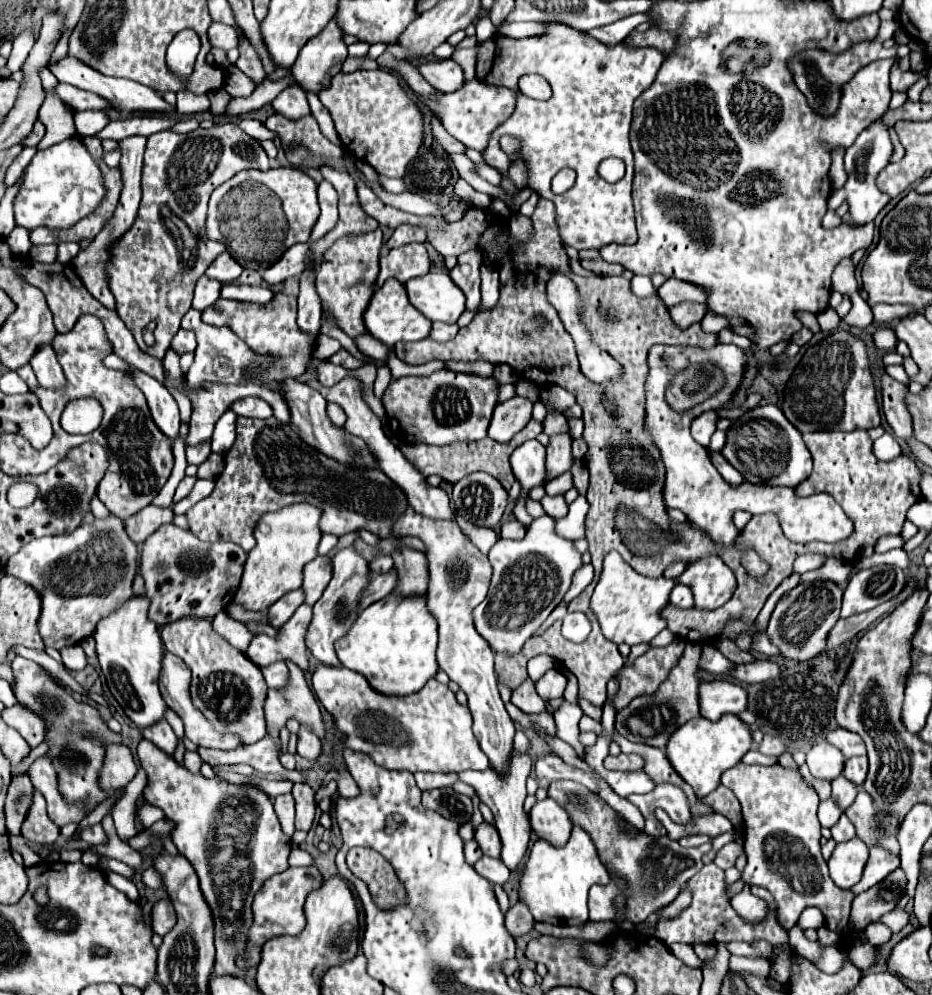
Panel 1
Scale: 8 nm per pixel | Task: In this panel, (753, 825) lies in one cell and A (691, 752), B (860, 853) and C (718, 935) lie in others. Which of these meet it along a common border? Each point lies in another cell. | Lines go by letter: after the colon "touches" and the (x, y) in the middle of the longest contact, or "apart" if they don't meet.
A: touches (726, 770)
B: touches (832, 879)
C: touches (779, 920)

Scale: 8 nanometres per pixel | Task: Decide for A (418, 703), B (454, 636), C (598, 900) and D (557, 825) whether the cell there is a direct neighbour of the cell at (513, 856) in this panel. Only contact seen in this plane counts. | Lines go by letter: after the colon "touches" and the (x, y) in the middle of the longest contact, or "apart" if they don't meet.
A: touches (472, 770)
B: touches (507, 773)
C: apart
D: touches (530, 822)

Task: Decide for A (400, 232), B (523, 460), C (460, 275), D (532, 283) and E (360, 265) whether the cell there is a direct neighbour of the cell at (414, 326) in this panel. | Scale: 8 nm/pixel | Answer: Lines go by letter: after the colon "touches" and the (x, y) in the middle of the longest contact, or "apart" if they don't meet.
A: apart
B: apart
C: apart
D: touches (410, 341)
E: touches (364, 311)

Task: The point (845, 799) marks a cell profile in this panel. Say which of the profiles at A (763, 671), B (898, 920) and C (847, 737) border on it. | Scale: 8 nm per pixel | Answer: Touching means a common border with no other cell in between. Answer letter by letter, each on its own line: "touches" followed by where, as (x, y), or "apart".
A: apart
B: apart
C: apart

